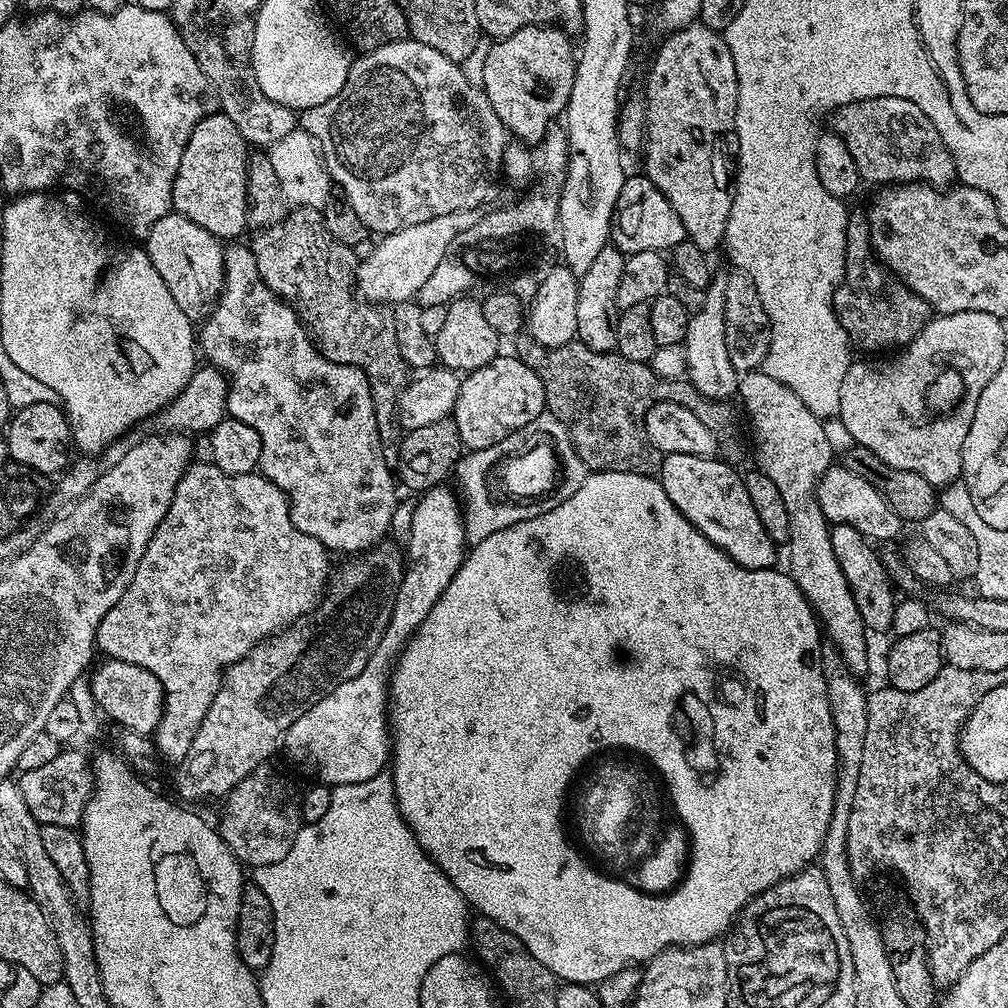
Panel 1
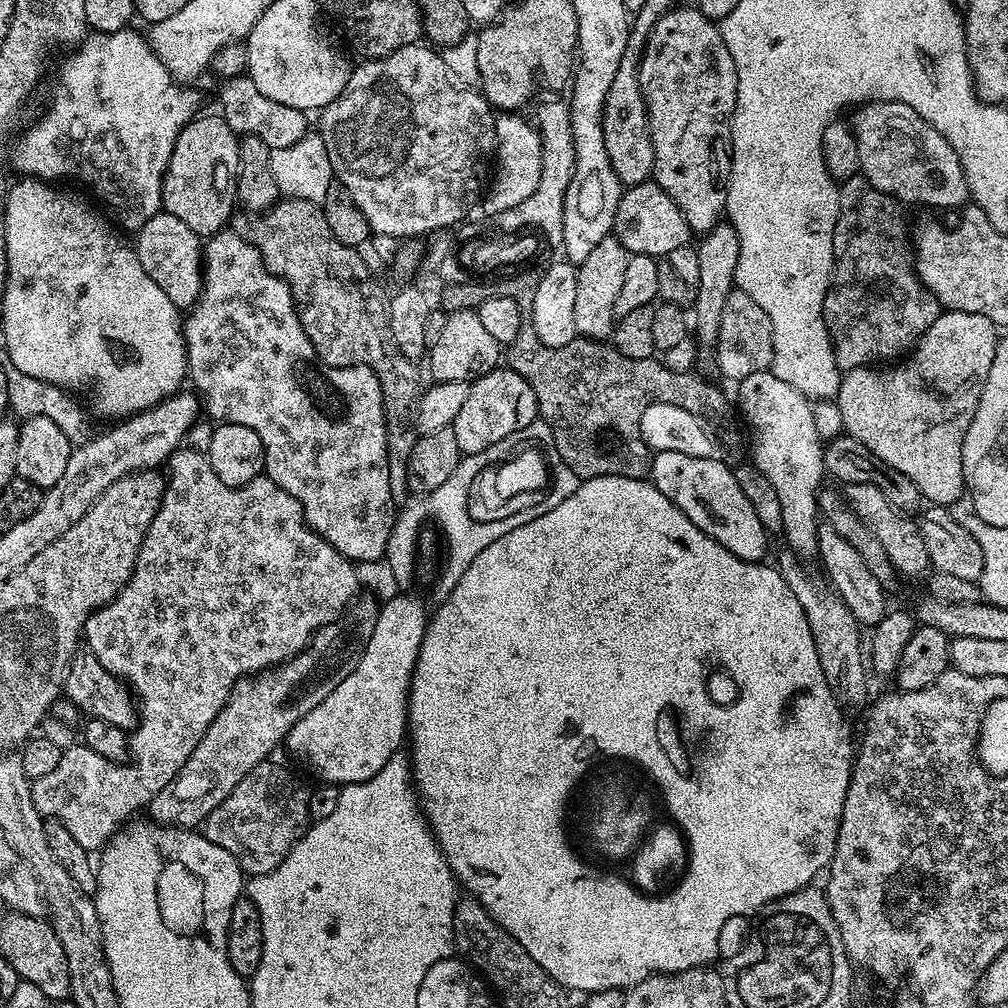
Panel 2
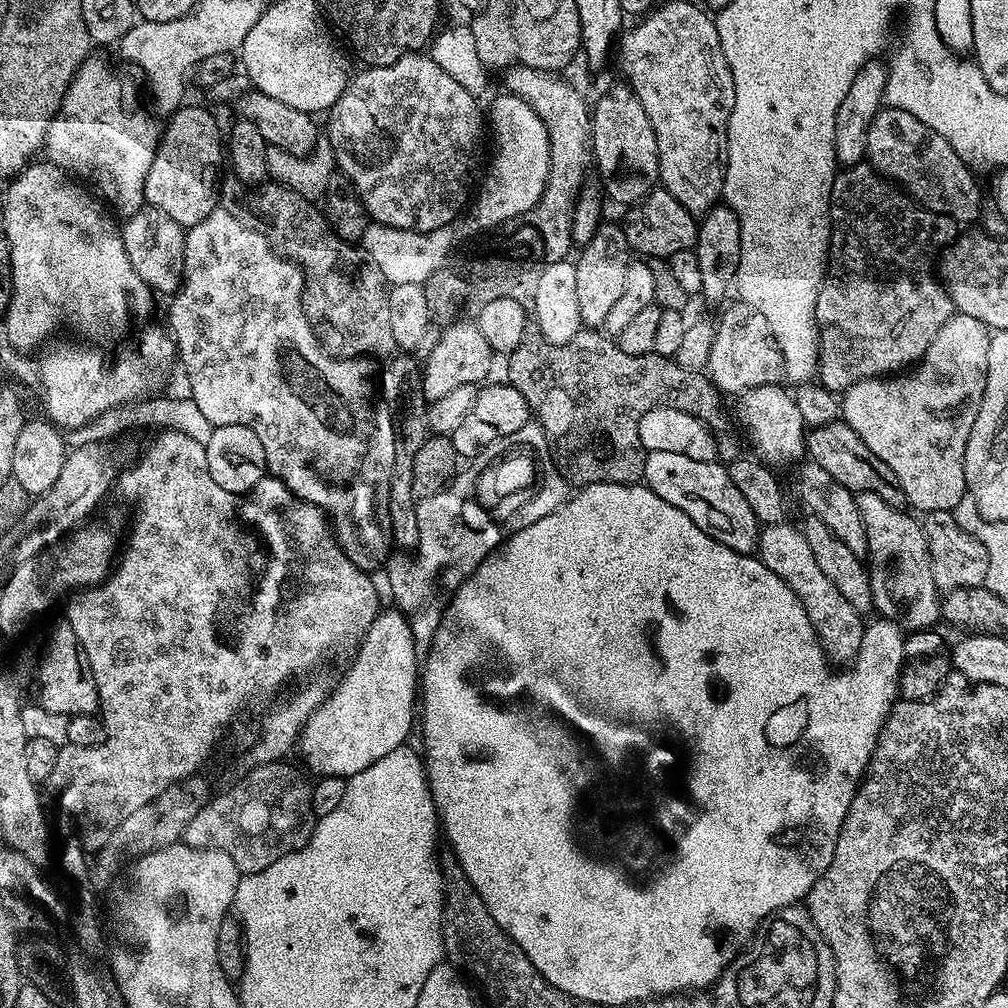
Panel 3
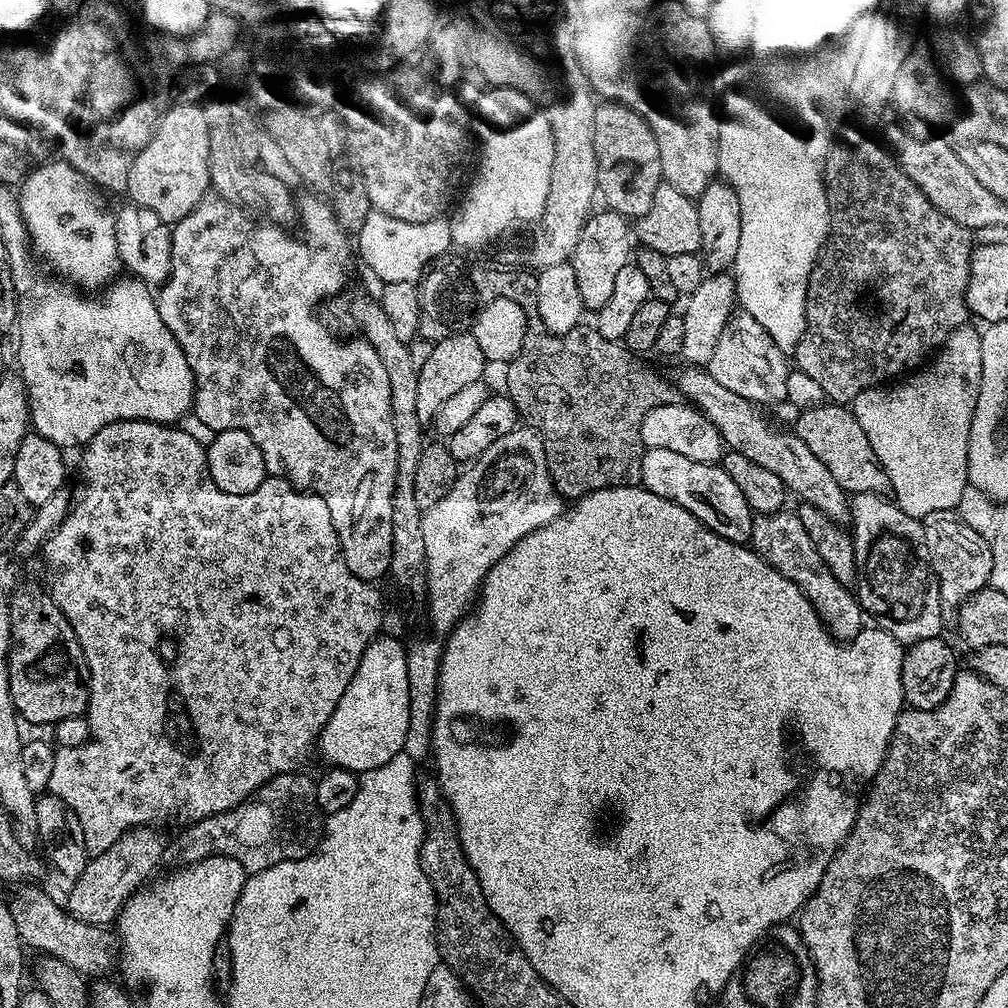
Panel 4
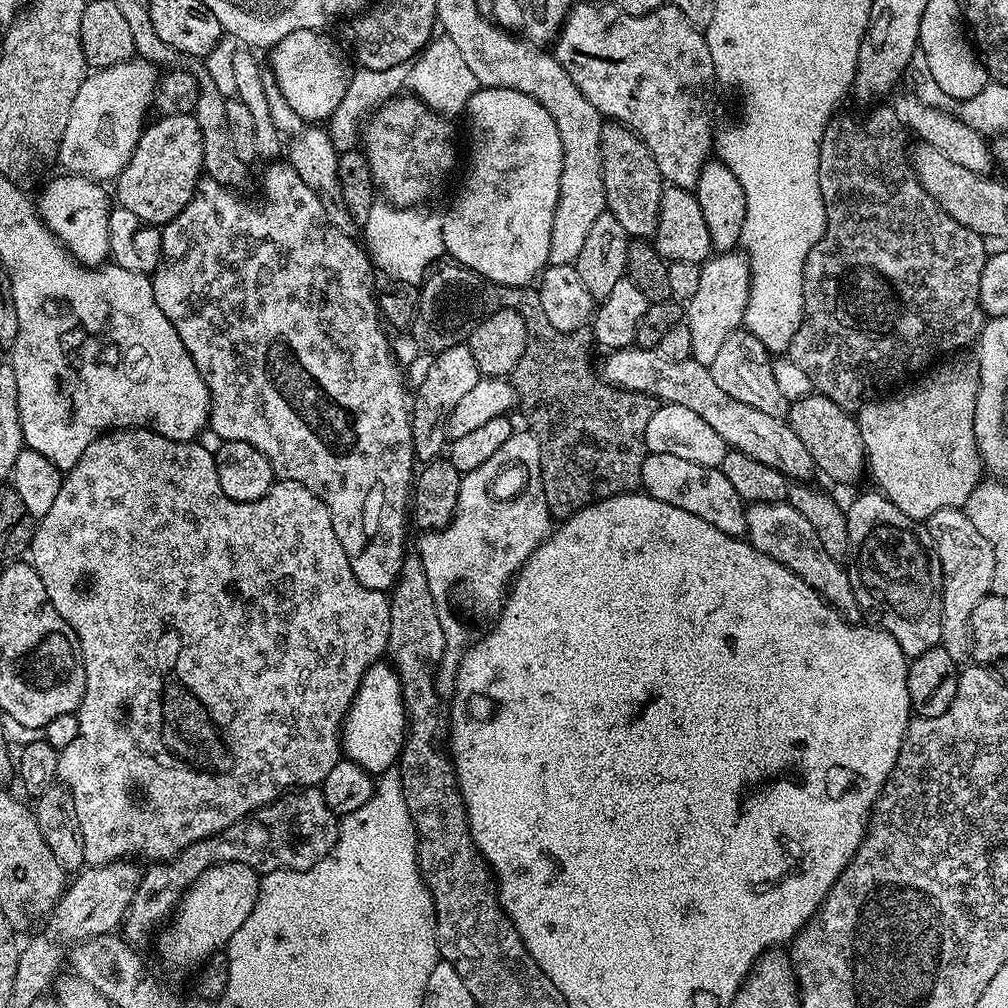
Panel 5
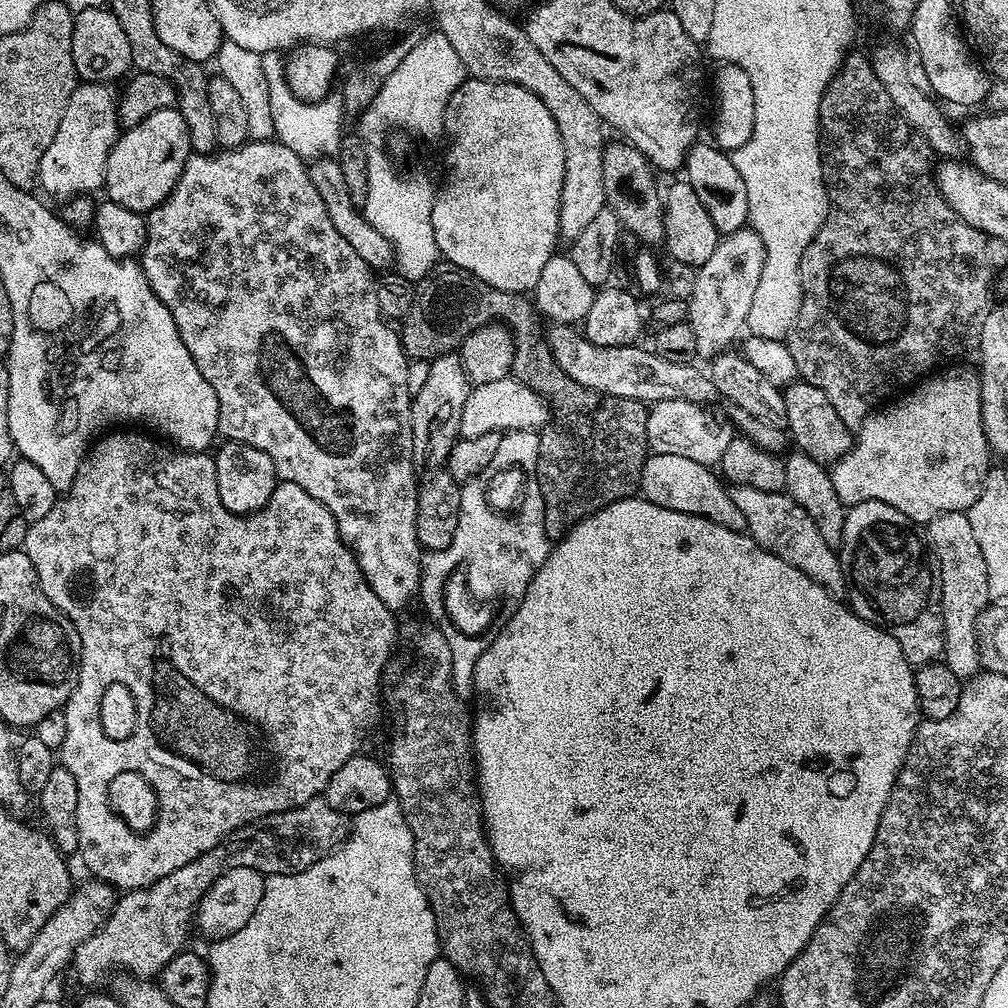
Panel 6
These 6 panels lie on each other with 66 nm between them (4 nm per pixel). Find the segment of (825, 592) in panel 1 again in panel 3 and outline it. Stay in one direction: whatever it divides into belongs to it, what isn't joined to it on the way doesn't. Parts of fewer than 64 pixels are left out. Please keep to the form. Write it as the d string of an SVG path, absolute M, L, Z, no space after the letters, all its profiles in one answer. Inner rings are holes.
M780 384L751 387L739 397L738 414L744 420L759 455L772 466L784 464L804 456L806 452L806 425L795 397Z

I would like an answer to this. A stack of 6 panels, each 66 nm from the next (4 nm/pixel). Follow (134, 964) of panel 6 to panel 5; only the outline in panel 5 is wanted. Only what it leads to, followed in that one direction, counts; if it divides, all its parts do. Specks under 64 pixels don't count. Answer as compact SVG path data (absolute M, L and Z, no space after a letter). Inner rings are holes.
M319 787L297 788L291 792L286 792L274 802L267 804L266 807L253 812L247 820L234 822L234 826L230 826L210 838L186 846L186 850L179 852L173 860L153 863L149 867L152 869L149 872L147 869L141 875L138 890L128 907L128 915L124 917L122 935L133 946L141 946L140 944L146 943L151 938L152 931L154 931L154 936L157 929L175 912L176 906L180 902L181 893L179 891L172 892L172 884L191 886L199 876L206 874L206 870L226 862L242 862L261 874L274 870L298 870L301 872L314 867L318 862L322 862L322 858L326 858L330 854L330 850L338 838L339 829L338 817L330 810L330 806L326 806L326 798L320 793Z

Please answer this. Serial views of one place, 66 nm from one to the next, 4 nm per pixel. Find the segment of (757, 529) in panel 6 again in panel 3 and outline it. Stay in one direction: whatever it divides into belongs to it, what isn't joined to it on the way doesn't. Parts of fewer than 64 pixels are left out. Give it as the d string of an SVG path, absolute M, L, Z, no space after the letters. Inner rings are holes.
M791 522L763 525L760 530L758 559L767 568L774 570L774 574L778 574L778 578L782 578L782 582L786 582L790 590L794 590L794 594L798 594L810 618L812 629L816 632L820 648L833 665L847 665L844 664L847 660L852 660L855 656L857 659L861 655L864 647L865 617L858 610L854 610L854 606L850 606L850 602L846 602L846 598L838 594L838 586L834 586L834 582L830 582L830 578L822 574L818 562L814 562L814 554L810 551L803 531L797 525L796 528Z

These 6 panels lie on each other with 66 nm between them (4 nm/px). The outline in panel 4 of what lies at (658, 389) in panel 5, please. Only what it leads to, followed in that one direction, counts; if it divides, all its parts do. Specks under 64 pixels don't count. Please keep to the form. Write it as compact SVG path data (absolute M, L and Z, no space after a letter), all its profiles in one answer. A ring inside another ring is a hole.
M684 366L681 369L674 376L679 395L716 427L731 451L743 454L758 466L773 471L793 497L798 496L799 501L822 511L834 524L842 526L851 519L849 495L795 433L776 430L762 416L763 411L757 405L742 398L742 394L734 394L734 390L726 390L726 386L721 386L703 367Z

